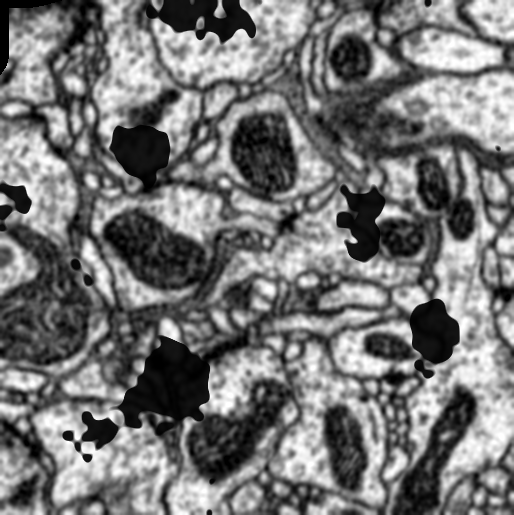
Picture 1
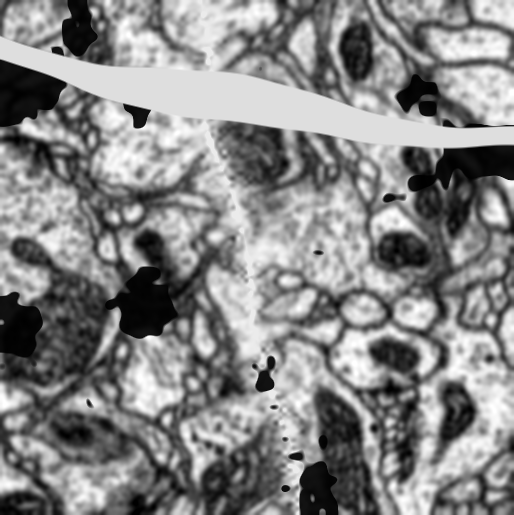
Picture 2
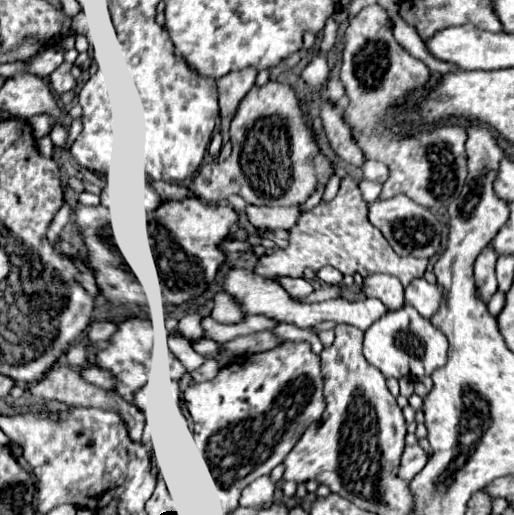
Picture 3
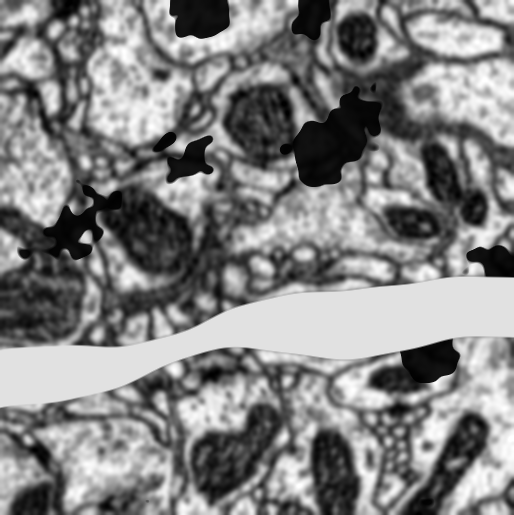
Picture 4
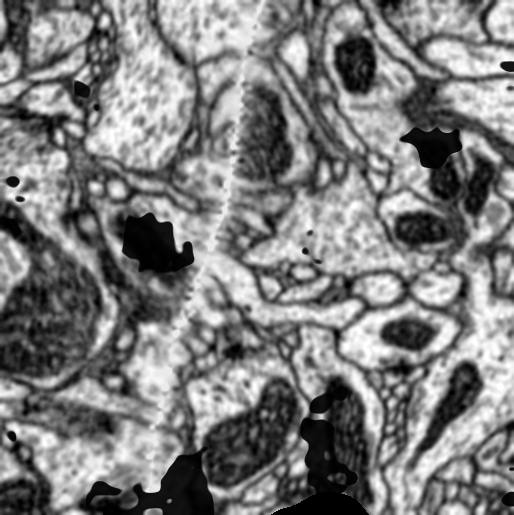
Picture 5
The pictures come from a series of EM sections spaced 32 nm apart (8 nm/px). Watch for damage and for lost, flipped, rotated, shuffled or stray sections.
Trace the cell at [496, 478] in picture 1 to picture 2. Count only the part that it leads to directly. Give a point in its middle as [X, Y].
[469, 490]

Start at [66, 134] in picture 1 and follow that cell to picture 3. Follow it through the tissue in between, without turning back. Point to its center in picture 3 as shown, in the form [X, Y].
[43, 126]

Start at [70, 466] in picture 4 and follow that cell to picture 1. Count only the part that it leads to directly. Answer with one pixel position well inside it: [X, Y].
[110, 452]

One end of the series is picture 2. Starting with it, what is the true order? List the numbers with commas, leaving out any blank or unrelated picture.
2, 5, 3, 4, 1

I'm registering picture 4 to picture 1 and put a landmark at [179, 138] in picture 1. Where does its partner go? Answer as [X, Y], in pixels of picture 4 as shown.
[170, 114]

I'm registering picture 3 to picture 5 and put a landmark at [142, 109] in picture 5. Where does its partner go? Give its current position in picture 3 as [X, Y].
[160, 114]

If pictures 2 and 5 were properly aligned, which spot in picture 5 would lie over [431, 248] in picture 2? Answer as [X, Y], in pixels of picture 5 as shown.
[454, 224]

